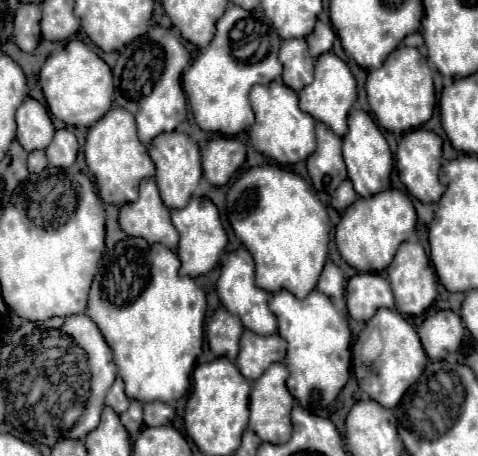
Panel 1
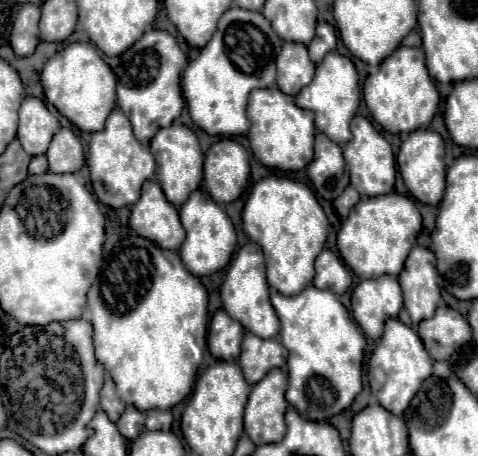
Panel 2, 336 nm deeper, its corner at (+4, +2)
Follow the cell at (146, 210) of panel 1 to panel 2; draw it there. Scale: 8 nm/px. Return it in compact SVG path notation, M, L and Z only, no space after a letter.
M154 180L144 182L142 196L132 206L130 226L140 236L154 240L168 250L178 250L184 242L184 228L178 210L166 200L160 184Z

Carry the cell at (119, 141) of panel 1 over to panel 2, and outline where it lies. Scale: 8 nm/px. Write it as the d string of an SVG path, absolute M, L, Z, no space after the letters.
M120 108L112 110L112 114L106 120L104 130L94 132L92 140L88 144L88 158L86 164L90 168L90 178L92 178L92 188L98 196L100 202L120 208L120 206L132 206L140 198L140 188L142 184L154 176L156 172L156 162L148 146L140 144L134 134L132 134L132 124L120 112Z

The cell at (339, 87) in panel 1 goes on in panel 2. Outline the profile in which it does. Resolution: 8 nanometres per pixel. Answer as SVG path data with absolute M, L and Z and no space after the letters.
M326 54L326 58L316 66L316 76L312 84L304 86L296 96L296 104L304 110L314 112L314 124L320 132L324 132L332 142L346 144L352 138L350 120L354 118L360 106L360 86L358 86L358 72L350 58L342 54Z

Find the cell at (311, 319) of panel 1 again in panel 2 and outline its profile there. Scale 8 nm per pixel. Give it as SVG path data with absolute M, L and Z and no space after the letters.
M306 286L300 294L294 296L284 296L272 290L270 300L282 324L280 342L288 348L288 390L286 390L288 404L294 406L300 412L300 416L308 420L328 420L340 414L362 392L362 360L366 338L360 332L358 324L352 320L350 312L342 306L336 294L320 290L316 286Z

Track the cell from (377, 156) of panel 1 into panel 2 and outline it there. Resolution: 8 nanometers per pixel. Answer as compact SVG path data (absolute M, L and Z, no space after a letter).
M360 114L352 118L350 128L352 128L352 140L344 144L344 160L350 170L350 184L360 192L360 196L380 196L392 192L396 182L396 162L392 146L372 126L372 122Z

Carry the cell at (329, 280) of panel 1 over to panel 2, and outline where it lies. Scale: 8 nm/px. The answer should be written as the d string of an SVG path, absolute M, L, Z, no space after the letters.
M324 248L320 256L316 258L314 286L336 292L336 294L344 294L350 288L350 284L352 284L352 278L346 266L342 264L342 260L332 250Z

